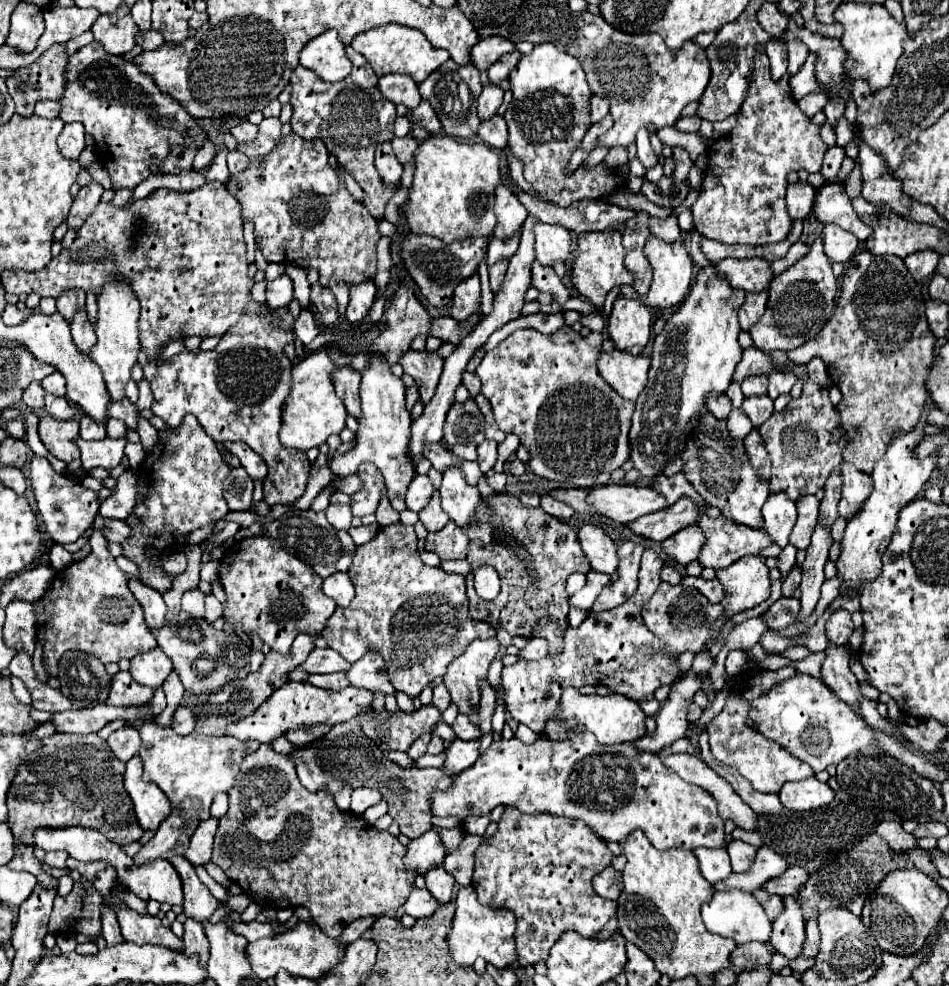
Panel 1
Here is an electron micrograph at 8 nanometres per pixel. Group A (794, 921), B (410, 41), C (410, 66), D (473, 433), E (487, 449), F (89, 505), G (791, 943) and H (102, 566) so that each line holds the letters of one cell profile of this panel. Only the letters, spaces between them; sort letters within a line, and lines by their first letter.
A G
B C
D
E
F
H

